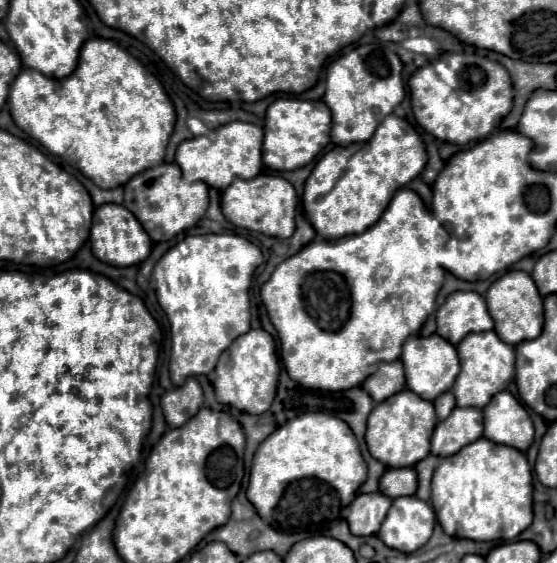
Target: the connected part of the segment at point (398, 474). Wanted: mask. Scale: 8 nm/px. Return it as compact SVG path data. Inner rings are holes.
M389 468L379 480L379 492L389 498L413 496L417 490L417 474L413 468Z

